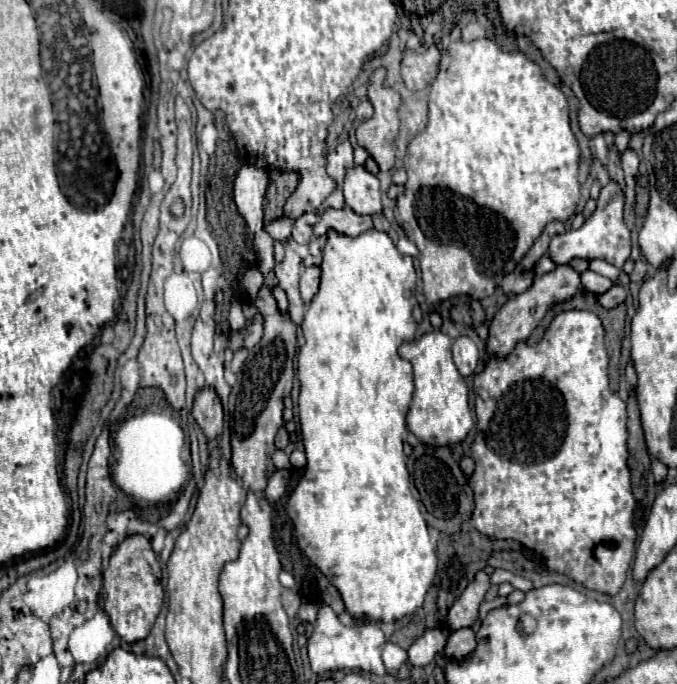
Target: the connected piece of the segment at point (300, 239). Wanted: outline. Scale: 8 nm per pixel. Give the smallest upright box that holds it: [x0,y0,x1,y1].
[292,213,318,245]

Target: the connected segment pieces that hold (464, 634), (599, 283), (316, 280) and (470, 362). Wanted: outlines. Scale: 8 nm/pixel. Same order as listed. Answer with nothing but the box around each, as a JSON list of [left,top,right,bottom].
[[444,627,476,659],[582,269,614,295],[300,267,320,303],[452,337,478,377]]

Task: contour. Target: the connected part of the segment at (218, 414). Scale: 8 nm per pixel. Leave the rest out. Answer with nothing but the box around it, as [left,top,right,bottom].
[192,389,224,441]

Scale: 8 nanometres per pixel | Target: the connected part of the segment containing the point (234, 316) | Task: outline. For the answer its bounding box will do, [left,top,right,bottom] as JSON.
[228,299,246,331]

